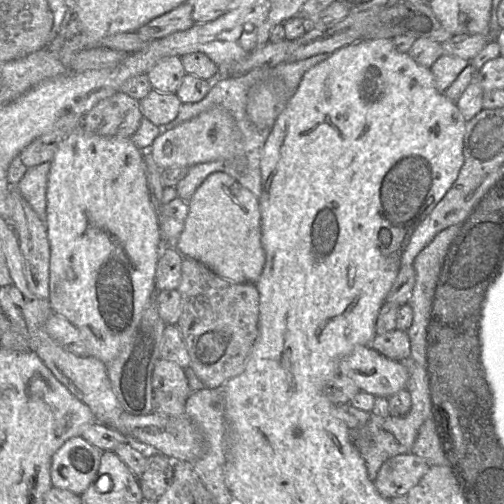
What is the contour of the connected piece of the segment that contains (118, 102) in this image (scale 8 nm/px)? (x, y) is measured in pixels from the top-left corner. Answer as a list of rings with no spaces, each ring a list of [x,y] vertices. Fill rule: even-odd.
[[[119,91],[97,103],[84,116],[83,127],[98,136],[131,138],[142,118],[139,101]]]

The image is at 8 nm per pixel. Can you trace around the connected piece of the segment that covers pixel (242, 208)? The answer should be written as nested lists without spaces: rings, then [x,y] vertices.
[[[214,172],[204,180],[187,203],[189,212],[184,228],[173,247],[182,256],[204,264],[227,281],[255,284],[263,271],[266,259],[261,243],[260,204],[255,195],[242,187],[233,177],[222,172]]]

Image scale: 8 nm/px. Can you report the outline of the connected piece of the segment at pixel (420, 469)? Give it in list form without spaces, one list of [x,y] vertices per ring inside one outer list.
[[[412,453],[387,460],[374,480],[378,492],[386,499],[405,496],[430,469],[427,462]]]

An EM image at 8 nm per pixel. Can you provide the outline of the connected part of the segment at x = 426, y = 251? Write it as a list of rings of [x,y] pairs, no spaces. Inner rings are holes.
[[[454,225],[438,233],[434,239],[417,255],[413,262],[415,284],[407,304],[412,308],[413,321],[407,334],[410,341],[412,359],[425,368],[426,365],[426,333],[430,318],[433,297],[438,277],[447,251],[453,242],[460,225]]]

